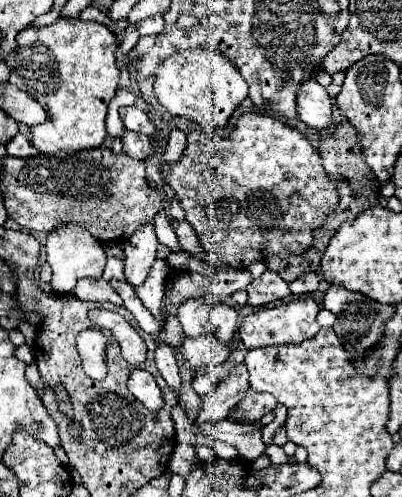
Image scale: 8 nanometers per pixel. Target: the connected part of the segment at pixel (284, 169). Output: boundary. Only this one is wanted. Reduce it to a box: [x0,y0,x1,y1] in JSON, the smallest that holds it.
[167,113,339,269]

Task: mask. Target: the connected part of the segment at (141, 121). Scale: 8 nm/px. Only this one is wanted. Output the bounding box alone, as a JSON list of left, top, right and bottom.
[121,105,155,135]

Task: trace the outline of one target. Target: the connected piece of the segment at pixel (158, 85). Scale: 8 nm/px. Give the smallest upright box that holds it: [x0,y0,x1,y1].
[155,49,247,129]

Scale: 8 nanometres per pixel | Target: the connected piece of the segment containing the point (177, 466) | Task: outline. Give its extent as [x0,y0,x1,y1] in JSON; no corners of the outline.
[169,445,195,477]

